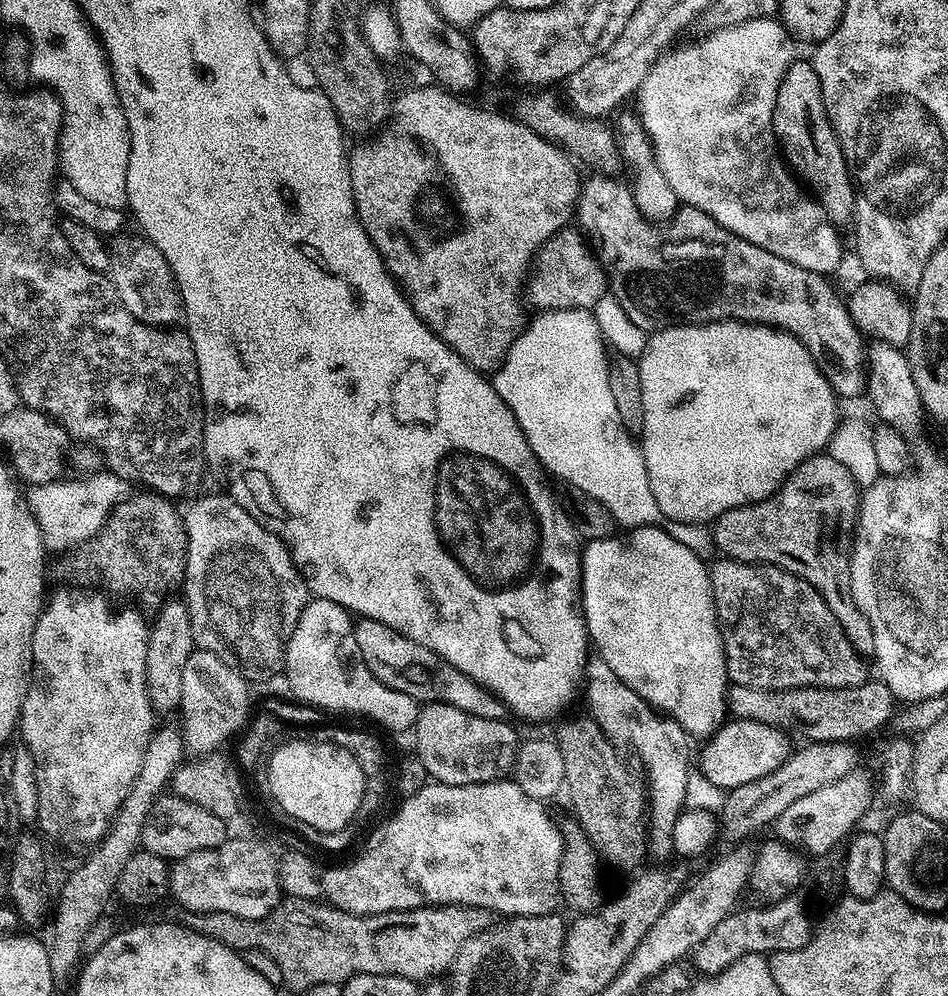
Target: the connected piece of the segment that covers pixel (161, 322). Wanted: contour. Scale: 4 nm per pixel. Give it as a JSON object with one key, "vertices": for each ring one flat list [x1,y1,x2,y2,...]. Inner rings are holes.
{"vertices":[[147,238,139,239,115,241,116,248,114,244,111,249,110,283,115,288,122,306,130,310,137,322,147,324,153,329,171,329,171,324,181,323,182,320,182,301,176,279,166,258,162,258,162,250,155,248]]}

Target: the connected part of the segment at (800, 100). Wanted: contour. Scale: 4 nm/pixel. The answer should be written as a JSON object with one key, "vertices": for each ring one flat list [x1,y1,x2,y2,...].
{"vertices":[[793,59,786,70,782,86,778,86,772,128,776,131,787,167,794,170,795,175,807,185,829,220,837,226,851,225,856,215,856,186,848,171,836,131,826,114,818,74,807,59]]}

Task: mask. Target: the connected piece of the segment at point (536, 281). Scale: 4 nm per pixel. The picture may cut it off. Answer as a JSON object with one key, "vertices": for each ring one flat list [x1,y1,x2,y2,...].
{"vertices":[[561,230,534,253,534,268,526,276,528,300,540,312,558,312,571,308,595,309,595,304,606,296,606,281,599,261,590,253,589,247,579,235]]}

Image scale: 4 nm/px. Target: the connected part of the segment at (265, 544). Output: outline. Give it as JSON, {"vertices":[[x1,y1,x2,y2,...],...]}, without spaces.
{"vertices":[[227,494,203,496,196,498,201,500,193,499,188,512,183,513,188,553,184,559,182,599,188,605,193,645,218,654,222,662,236,669,249,682,283,673,290,634,294,634,294,626,298,626,298,618,310,599,306,582,296,569,288,547,253,513]]}

